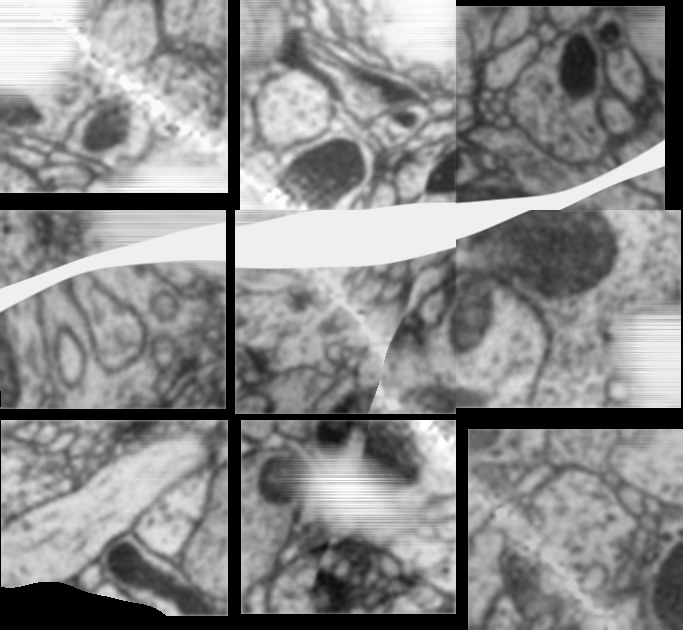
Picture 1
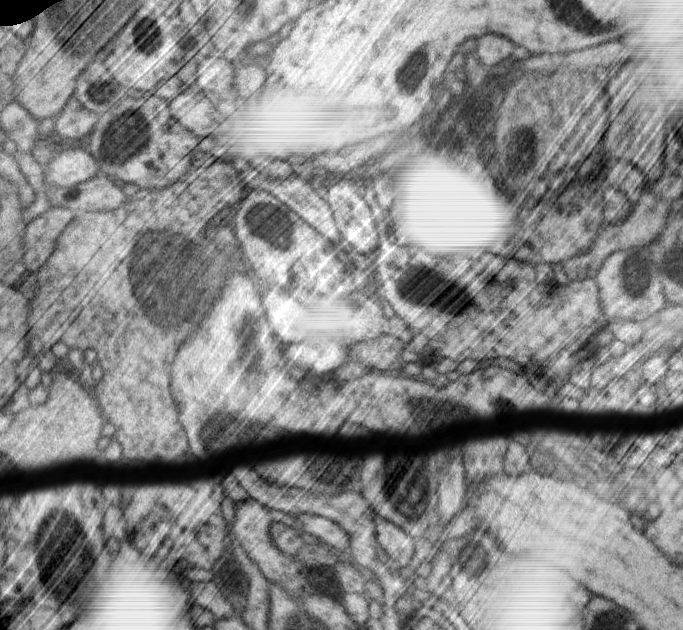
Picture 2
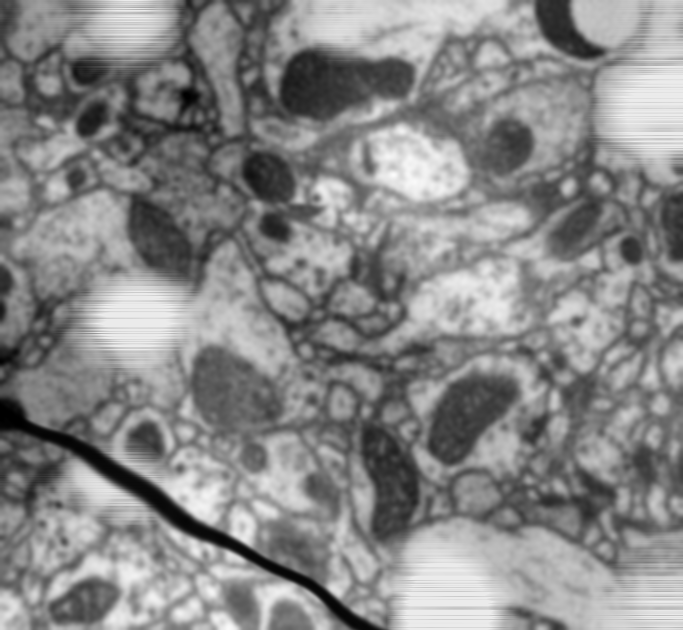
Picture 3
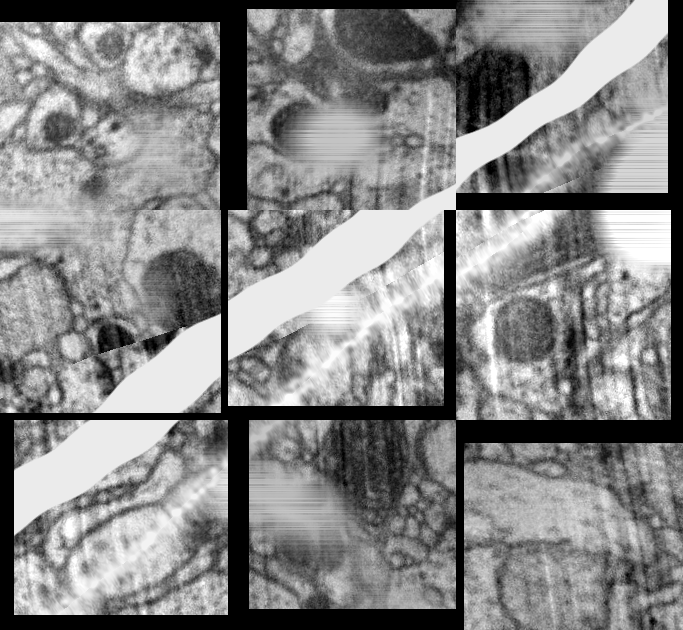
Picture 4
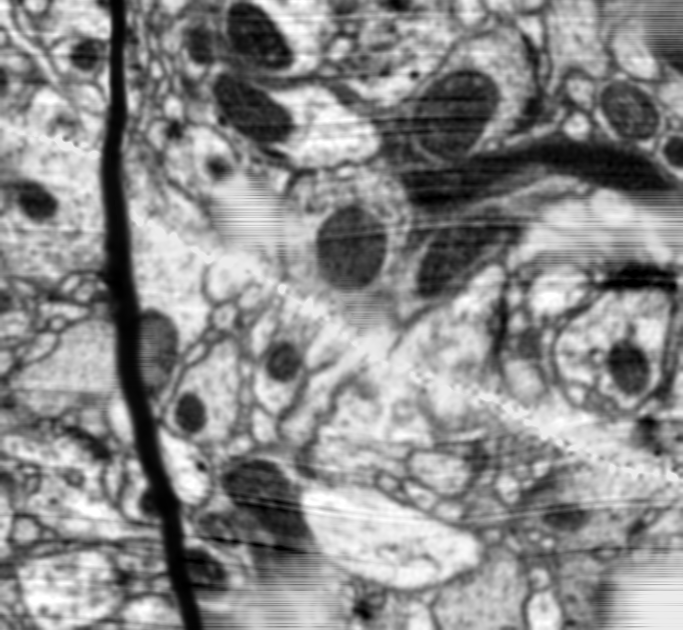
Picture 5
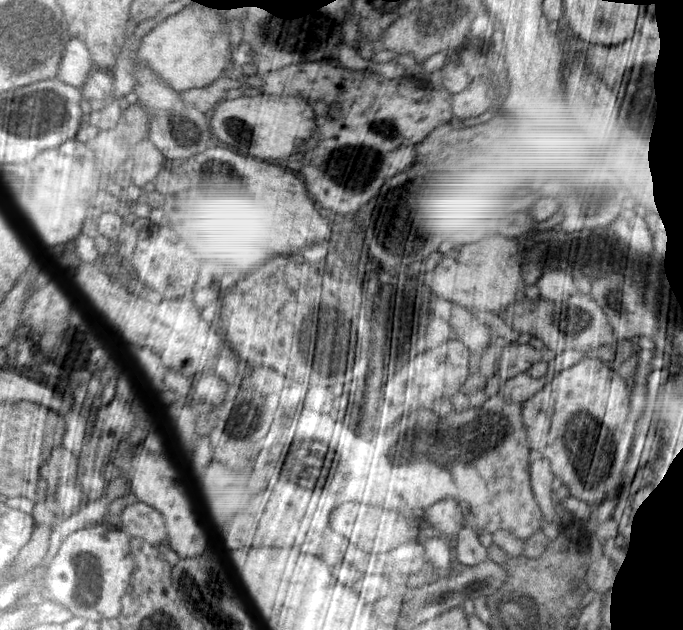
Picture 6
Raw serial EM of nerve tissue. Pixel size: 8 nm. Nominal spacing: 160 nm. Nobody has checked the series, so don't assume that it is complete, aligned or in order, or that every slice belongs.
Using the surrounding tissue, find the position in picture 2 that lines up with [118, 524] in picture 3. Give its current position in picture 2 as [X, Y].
[108, 556]

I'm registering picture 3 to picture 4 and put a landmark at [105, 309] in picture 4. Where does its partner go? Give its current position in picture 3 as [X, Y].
[154, 385]

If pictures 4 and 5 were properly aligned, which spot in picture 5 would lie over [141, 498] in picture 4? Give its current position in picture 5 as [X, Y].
[83, 531]

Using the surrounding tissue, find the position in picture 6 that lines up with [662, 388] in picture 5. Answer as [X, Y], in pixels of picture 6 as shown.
[613, 456]

